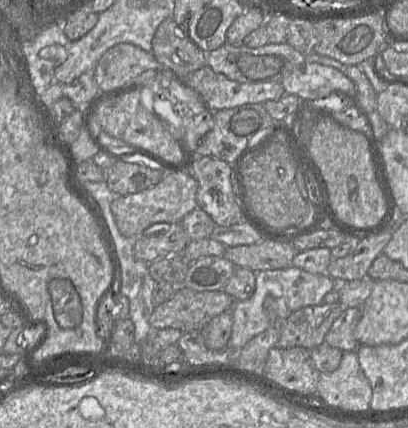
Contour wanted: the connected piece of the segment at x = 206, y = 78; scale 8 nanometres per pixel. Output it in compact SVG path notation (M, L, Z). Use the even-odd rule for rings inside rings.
M208 65L192 72L184 80L211 111L244 104L263 104L286 94L281 82L237 82L214 72Z

